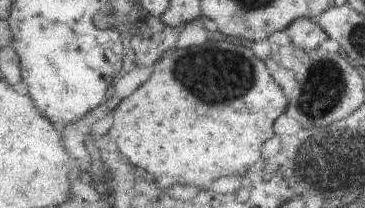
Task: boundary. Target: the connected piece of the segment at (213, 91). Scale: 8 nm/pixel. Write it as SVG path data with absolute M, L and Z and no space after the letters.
M208 41L206 44L187 49L175 47L160 60L157 60L154 63L154 68L152 78L144 86L140 86L130 98L122 99L122 104L114 112L114 126L108 134L112 140L116 141L119 152L126 156L134 167L144 168L145 171L150 172L150 175L154 176L156 182L160 184L160 188L170 188L174 185L188 186L190 184L190 186L196 186L200 190L210 190L212 182L218 180L218 178L232 176L232 174L242 174L243 177L248 168L262 158L262 152L260 151L262 150L262 144L276 136L275 122L279 116L282 116L288 110L286 93L280 88L278 81L274 80L274 76L270 74L265 61L256 58L252 50L252 44L240 46L240 44L234 44L234 42Z

